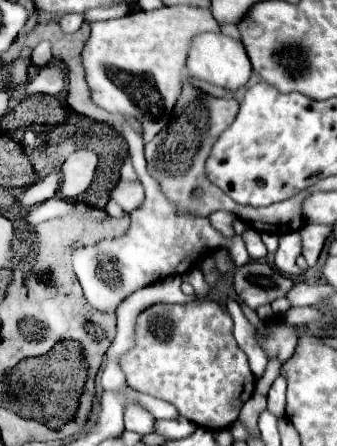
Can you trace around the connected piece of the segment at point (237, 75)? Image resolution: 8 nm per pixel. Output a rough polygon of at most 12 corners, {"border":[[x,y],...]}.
{"border":[[224,33],[192,37],[196,79],[236,91],[250,77],[244,45]]}

